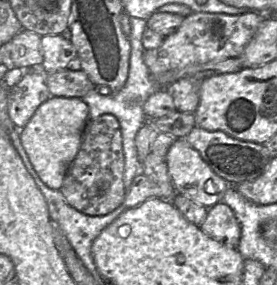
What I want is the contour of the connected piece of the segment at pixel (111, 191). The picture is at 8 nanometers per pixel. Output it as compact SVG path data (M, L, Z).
M103 114L89 120L83 130L79 151L70 164L60 188L67 203L89 216L104 216L119 207L125 197L124 154L117 118Z

